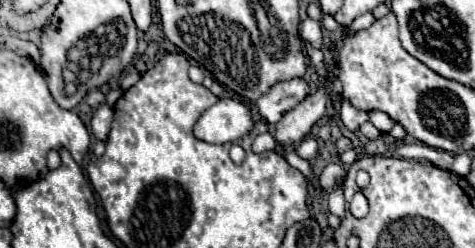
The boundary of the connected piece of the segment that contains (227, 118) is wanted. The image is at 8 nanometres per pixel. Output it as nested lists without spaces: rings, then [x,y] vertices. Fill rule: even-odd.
[[[222,98],[198,118],[194,136],[210,144],[226,144],[248,134],[252,126],[252,114],[240,100]]]

